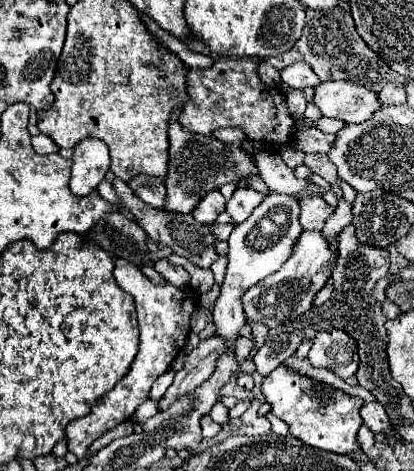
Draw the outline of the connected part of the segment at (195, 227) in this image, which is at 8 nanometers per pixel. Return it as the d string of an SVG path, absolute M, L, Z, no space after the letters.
M113 180L113 186L121 198L121 206L129 208L135 216L137 216L137 222L139 226L149 234L149 238L157 244L157 246L165 246L165 248L171 248L177 256L183 256L187 258L193 266L199 266L199 268L209 268L217 258L217 250L215 250L215 234L213 230L207 226L207 224L201 224L197 220L193 220L193 214L179 214L179 212L169 212L169 210L163 210L163 208L151 208L147 204L141 204L141 200L137 200L137 196L129 190L129 186L125 186L123 180Z

